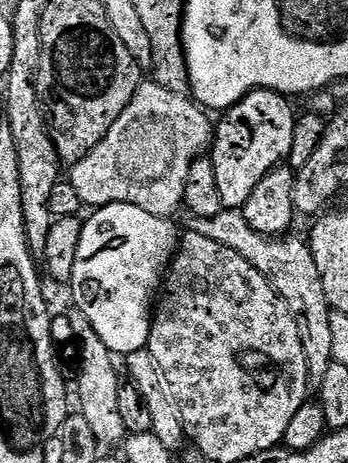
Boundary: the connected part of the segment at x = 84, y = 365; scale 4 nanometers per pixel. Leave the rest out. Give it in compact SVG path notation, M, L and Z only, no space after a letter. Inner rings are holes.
M76 309L68 312L73 330L74 340L79 341L79 363L81 359L81 372L77 375L77 391L75 387L75 399L81 402L79 414L87 417L87 425L95 432L98 444L117 443L124 444L127 432L123 425L123 417L119 414L119 389L121 388L122 376L117 376L117 363L113 351L103 345L103 337L95 333L91 327L91 321L83 317L83 313Z

